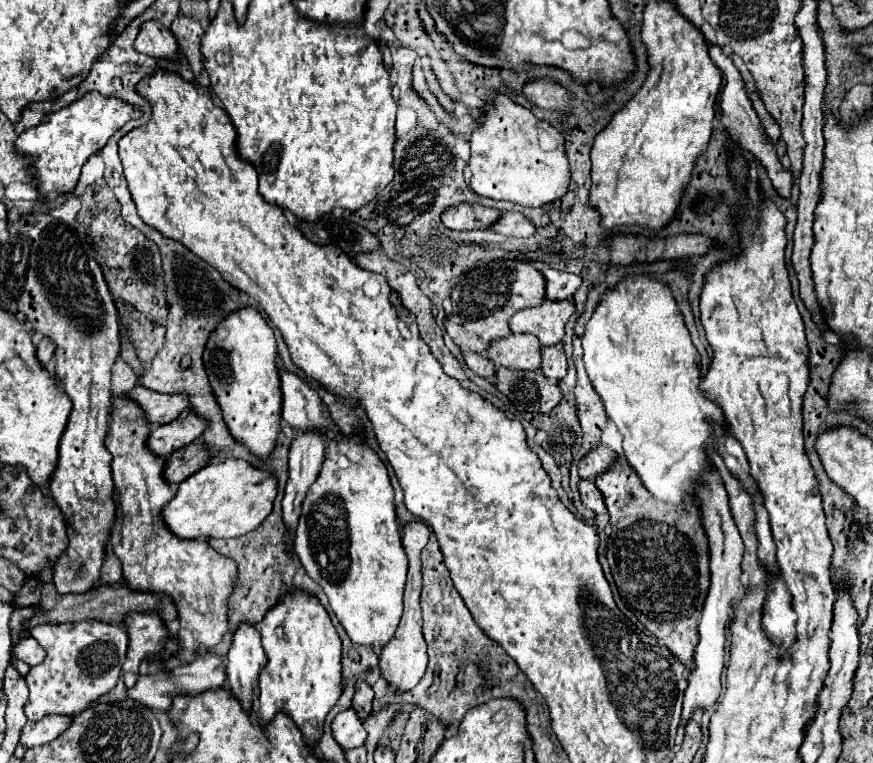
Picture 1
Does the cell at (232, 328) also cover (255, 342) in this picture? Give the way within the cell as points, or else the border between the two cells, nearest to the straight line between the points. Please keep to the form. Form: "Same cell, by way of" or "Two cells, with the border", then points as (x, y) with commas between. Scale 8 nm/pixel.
Same cell, by way of (244, 334)

